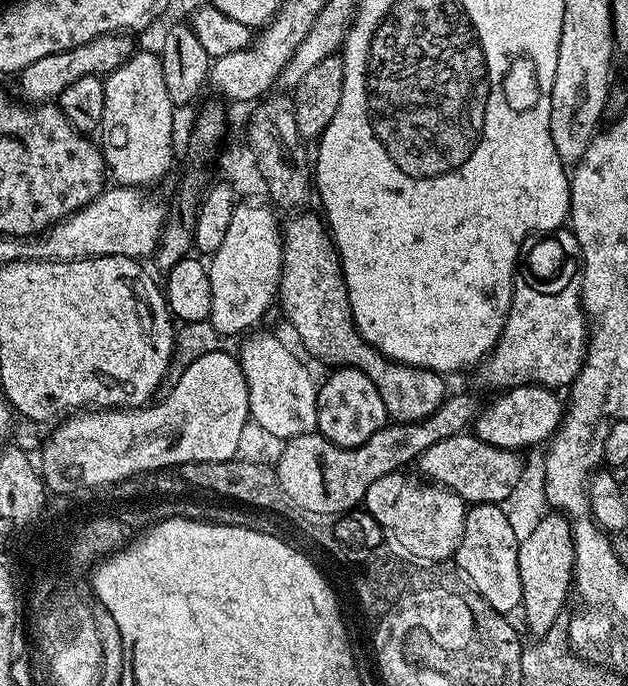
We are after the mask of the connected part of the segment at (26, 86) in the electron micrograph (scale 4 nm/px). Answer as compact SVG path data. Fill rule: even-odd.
M111 32L105 36L94 38L82 46L72 48L69 52L59 52L50 54L46 58L38 58L38 62L30 62L18 73L20 80L20 92L25 96L23 99L29 105L47 104L55 101L70 86L70 82L78 82L84 76L103 77L109 72L113 72L122 62L126 62L132 57L134 45L133 37L128 34Z

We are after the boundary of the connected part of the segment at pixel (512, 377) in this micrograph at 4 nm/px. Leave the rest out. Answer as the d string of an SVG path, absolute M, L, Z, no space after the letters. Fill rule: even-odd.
M568 264L568 268L564 268L564 276L560 276L560 280L556 280L556 288L540 288L540 292L528 292L528 300L524 300L524 296L512 296L510 302L510 310L508 317L504 320L504 329L498 338L496 347L492 349L491 356L480 361L478 365L478 373L489 384L490 387L496 388L492 390L507 390L509 388L517 388L523 384L541 384L543 388L560 390L560 387L571 385L580 373L580 367L584 364L584 354L588 351L588 321L584 315L584 306L580 303L580 277L572 276L572 264Z

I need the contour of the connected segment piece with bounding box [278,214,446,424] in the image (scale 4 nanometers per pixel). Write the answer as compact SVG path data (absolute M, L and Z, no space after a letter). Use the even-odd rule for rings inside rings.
M296 214L292 221L287 225L286 223L282 228L282 247L284 253L282 254L282 270L280 271L280 291L278 293L278 308L284 311L284 316L288 319L290 327L296 331L296 336L300 339L300 344L313 356L316 360L321 360L324 364L332 364L328 366L343 366L345 368L357 368L362 370L362 374L366 374L366 378L370 378L370 382L374 382L374 386L378 386L378 394L382 394L382 402L388 411L389 421L397 424L416 424L419 420L425 420L430 414L434 414L434 410L438 410L438 406L446 399L446 391L444 392L445 377L438 372L431 372L428 368L411 368L408 364L398 364L395 360L388 360L383 354L370 346L358 334L356 324L352 321L352 311L350 310L350 302L348 301L348 287L344 281L344 271L340 265L340 254L336 250L335 244L332 242L329 229L326 227L325 221L319 215L316 216L300 216L304 214Z

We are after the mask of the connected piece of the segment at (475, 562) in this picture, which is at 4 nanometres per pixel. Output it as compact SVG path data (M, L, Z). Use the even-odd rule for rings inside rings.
M474 504L465 511L462 538L458 542L454 557L455 567L481 598L485 599L496 612L503 614L511 614L510 612L514 610L516 612L521 607L523 596L522 581L518 572L519 544L520 540L514 536L509 519L502 514L498 504Z

